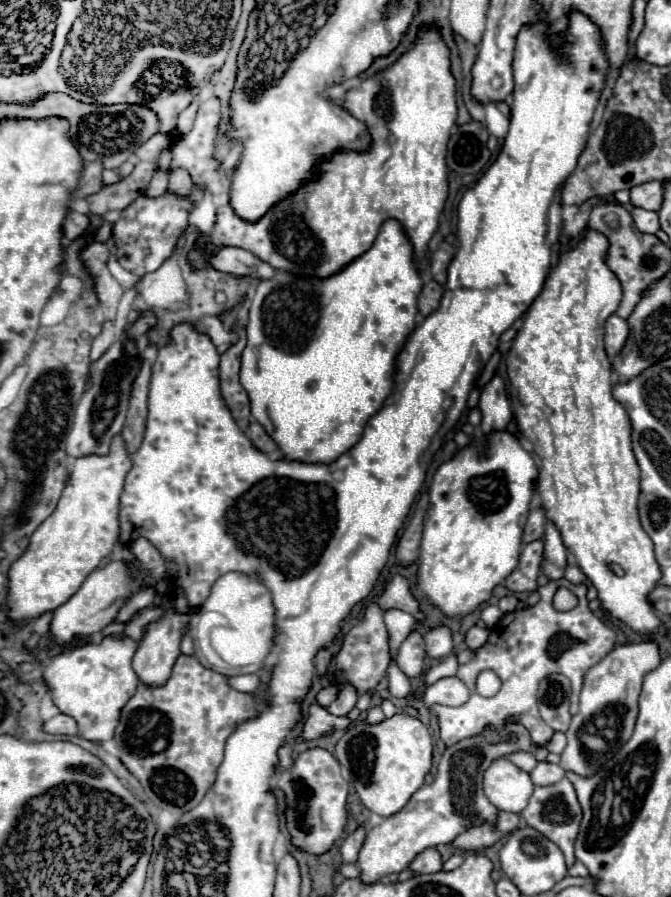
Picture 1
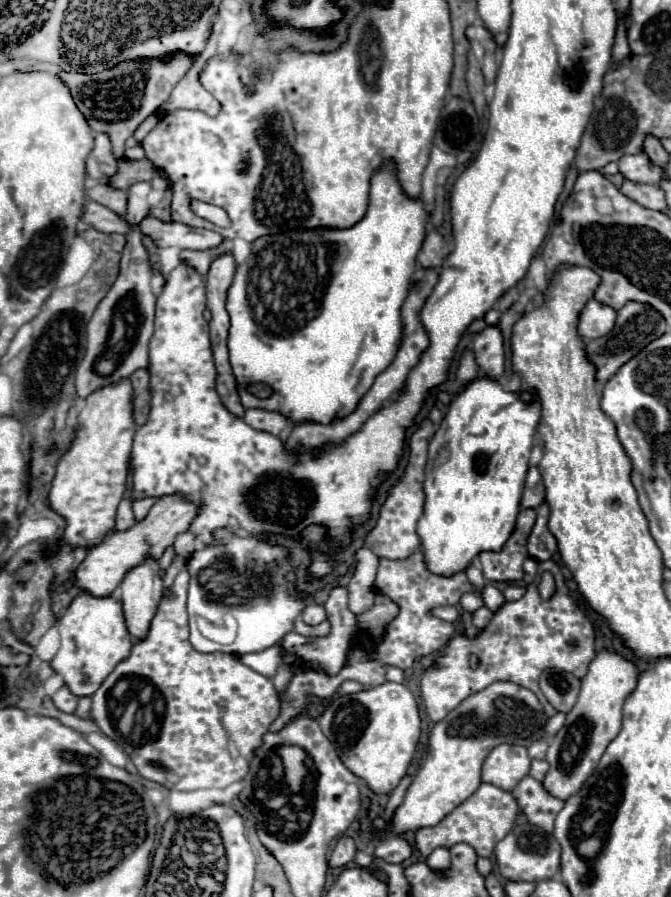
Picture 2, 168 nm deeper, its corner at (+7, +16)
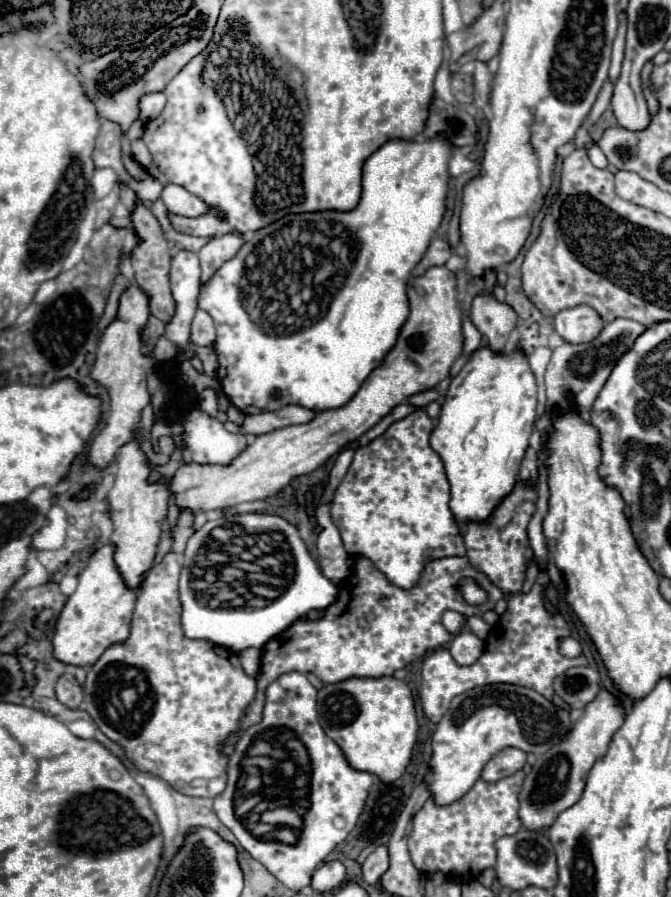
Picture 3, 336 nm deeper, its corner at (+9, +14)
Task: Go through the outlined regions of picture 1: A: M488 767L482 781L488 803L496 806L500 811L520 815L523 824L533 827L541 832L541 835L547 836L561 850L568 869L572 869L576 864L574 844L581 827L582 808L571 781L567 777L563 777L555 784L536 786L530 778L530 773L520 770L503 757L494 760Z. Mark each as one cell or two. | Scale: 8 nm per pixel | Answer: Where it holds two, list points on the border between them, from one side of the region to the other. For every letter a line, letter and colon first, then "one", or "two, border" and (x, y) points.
A: two, border (534, 785), (528, 802), (520, 814)

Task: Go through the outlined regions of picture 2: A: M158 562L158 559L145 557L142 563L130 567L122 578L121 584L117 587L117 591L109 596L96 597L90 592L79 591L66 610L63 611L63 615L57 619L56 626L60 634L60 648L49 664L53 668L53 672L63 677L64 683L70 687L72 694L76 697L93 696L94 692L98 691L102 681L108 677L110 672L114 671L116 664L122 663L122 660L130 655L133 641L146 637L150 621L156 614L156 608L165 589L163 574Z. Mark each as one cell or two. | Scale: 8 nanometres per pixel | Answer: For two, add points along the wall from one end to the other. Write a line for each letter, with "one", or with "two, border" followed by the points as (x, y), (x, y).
A: two, border (117, 592), (117, 596), (122, 604), (127, 631), (134, 639)

